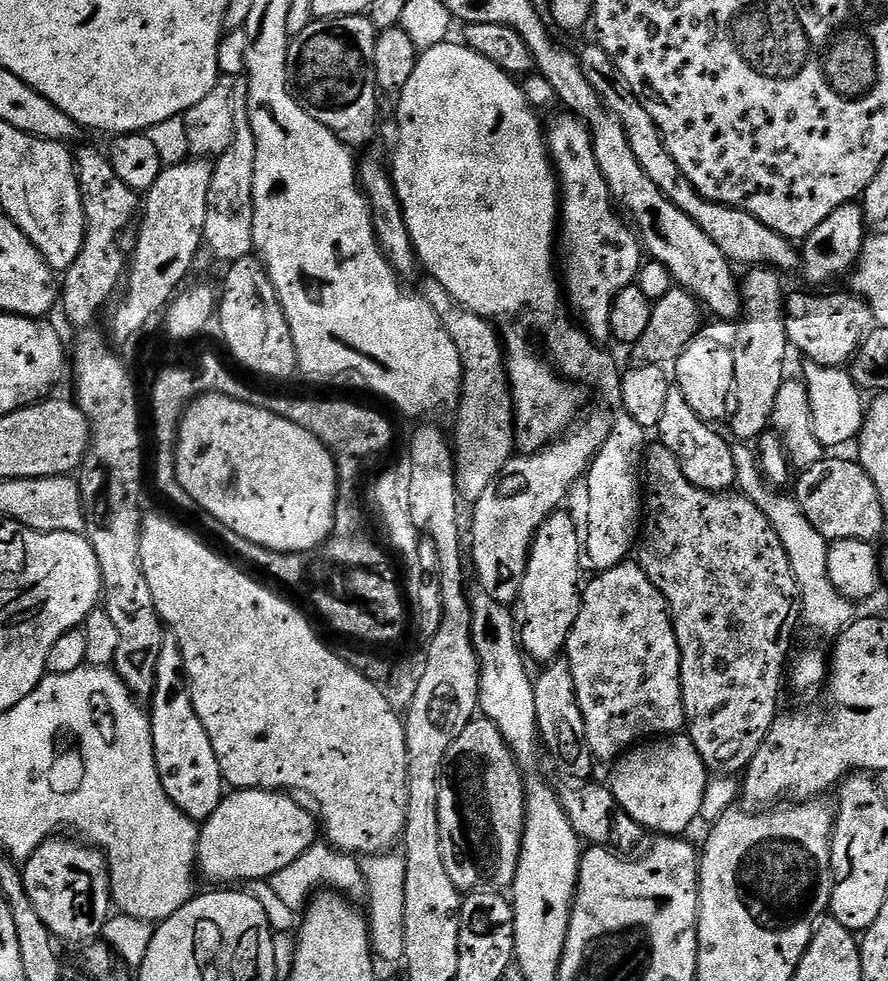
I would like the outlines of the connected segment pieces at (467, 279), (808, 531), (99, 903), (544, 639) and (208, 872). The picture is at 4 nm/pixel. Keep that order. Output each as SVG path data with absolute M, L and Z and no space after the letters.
M445 42L433 48L423 49L419 53L414 74L410 74L410 82L401 88L398 93L400 101L396 104L396 128L400 131L400 145L396 148L396 157L390 160L390 175L392 187L396 190L396 196L400 200L400 209L404 211L404 221L408 227L408 233L412 239L412 250L416 253L416 259L421 269L425 268L454 299L460 304L465 304L469 308L471 315L476 318L493 318L492 316L516 316L523 308L532 311L532 320L538 327L544 328L544 340L548 343L547 355L551 363L567 379L576 382L588 372L591 364L596 364L588 376L596 380L596 388L600 392L604 405L609 411L616 413L613 417L610 434L607 435L606 442L600 447L598 455L592 461L591 467L586 473L586 485L588 484L588 512L586 514L586 526L584 525L584 552L588 561L601 572L612 569L614 566L623 563L629 556L631 550L635 549L642 532L643 525L643 489L642 471L644 453L647 451L648 432L638 422L631 418L628 412L623 411L624 402L622 400L622 370L619 369L615 360L604 350L596 353L597 341L593 340L583 327L572 328L573 321L567 320L564 316L556 316L560 312L560 300L562 304L562 284L558 279L558 260L552 257L552 248L557 247L558 240L558 177L554 171L554 165L548 155L546 143L546 132L542 127L542 120L538 117L537 109L528 103L523 87L508 73L504 72L494 62L482 58L482 54L475 52L473 48L465 46L463 43Z
M744 442L732 444L734 464L736 468L737 489L741 495L754 502L768 518L775 532L782 540L783 548L790 558L791 569L794 570L799 595L802 597L802 620L814 630L830 636L839 635L856 618L855 605L834 587L827 574L827 554L829 541L818 533L808 519L801 514L795 497L786 497L774 489L760 469L755 449Z
M57 834L42 842L30 859L23 861L24 885L30 902L34 902L34 910L38 910L53 937L60 942L84 946L103 933L114 908L108 858L95 846L62 837Z
M557 510L536 529L528 555L526 574L522 578L518 608L524 611L524 624L519 625L518 639L529 657L552 662L568 647L568 635L578 618L582 579L582 532L564 510Z
M246 788L225 795L218 810L203 821L200 828L200 841L196 847L196 863L199 875L208 880L221 880L221 885L236 886L239 880L264 882L274 874L286 870L294 858L298 858L318 840L318 820L299 804L295 795L284 790L265 790L263 788Z

